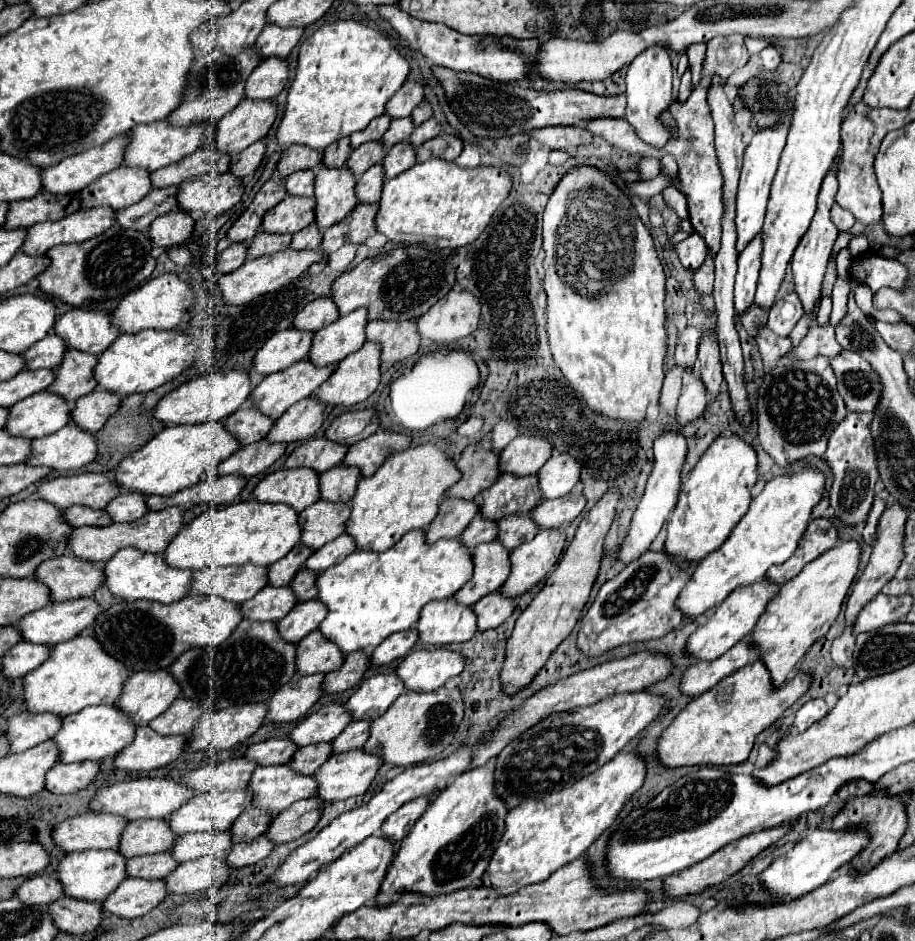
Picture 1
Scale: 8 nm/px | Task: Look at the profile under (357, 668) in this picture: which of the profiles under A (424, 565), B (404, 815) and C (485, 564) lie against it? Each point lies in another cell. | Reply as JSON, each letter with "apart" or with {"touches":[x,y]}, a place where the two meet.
{"A":{"touches":[358,650]},"B":"apart","C":"apart"}

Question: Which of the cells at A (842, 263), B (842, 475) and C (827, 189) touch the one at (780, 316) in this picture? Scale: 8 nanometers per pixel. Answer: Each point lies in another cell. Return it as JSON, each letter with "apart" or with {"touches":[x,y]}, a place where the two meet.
{"A":"apart","B":"apart","C":{"touches":[799,300]}}

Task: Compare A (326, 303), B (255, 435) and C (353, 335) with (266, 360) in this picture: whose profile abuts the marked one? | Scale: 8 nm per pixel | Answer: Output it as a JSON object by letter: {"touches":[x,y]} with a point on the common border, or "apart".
{"A":{"touches":[303,329]},"B":"apart","C":{"touches":[311,345]}}

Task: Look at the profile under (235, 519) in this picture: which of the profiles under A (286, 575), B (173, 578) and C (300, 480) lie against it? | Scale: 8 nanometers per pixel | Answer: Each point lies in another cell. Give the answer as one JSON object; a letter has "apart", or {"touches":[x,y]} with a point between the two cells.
{"A":{"touches":[285,555]},"B":{"touches":[174,566]},"C":{"touches":[275,502]}}

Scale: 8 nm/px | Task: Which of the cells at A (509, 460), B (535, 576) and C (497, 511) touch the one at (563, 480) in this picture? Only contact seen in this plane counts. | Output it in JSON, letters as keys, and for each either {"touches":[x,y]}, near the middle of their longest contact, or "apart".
{"A":{"touches":[545,463]},"B":"apart","C":{"touches":[539,486]}}

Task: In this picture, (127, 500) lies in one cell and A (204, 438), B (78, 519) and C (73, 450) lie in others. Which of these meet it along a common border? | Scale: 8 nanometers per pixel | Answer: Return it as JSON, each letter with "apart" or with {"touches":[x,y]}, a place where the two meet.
{"A":{"touches":[135,491]},"B":{"touches":[108,515]},"C":"apart"}

